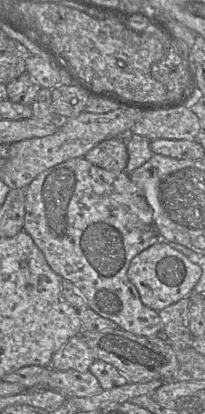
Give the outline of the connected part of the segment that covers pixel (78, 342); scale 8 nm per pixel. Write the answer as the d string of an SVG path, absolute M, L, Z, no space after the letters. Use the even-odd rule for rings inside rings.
M79 334L70 338L53 354L50 367L61 371L86 372L95 360L92 350Z

